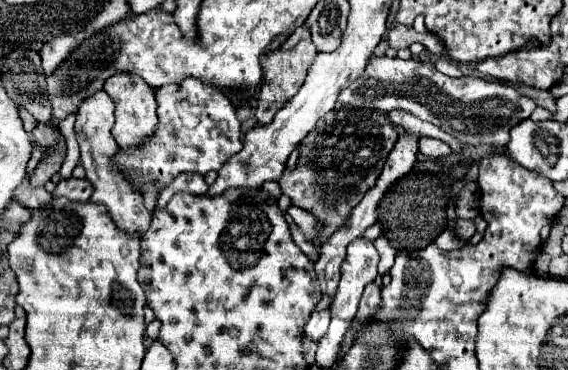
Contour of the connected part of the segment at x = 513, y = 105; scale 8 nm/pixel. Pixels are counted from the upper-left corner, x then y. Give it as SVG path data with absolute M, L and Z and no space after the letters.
M372 56L366 64L366 70L356 82L352 82L340 94L340 104L354 108L378 108L382 112L390 112L394 108L406 110L424 122L432 122L440 126L444 132L456 136L462 144L490 144L490 146L506 146L510 130L526 120L536 104L518 94L514 88L504 86L496 80L484 78L450 78L434 68L432 62L418 60L400 60L388 56Z

